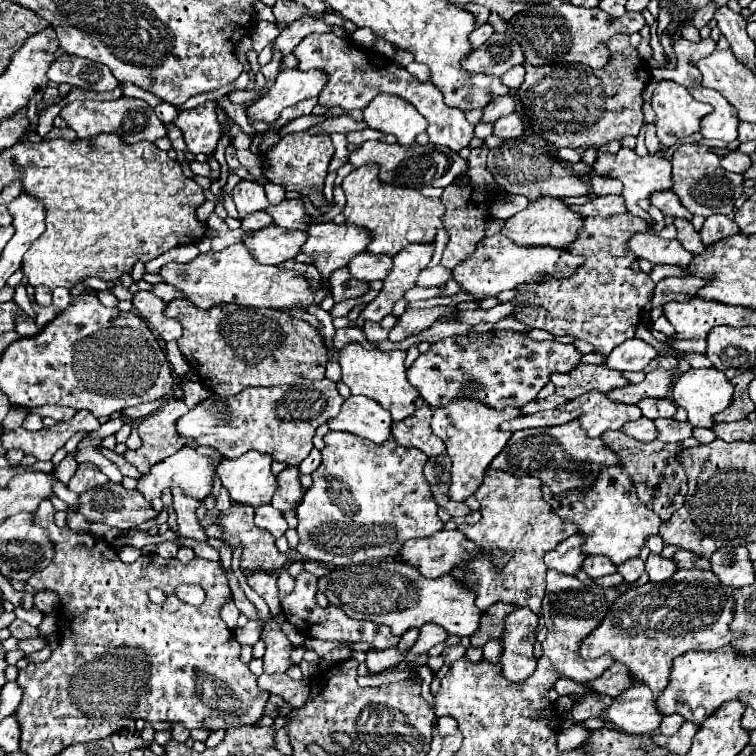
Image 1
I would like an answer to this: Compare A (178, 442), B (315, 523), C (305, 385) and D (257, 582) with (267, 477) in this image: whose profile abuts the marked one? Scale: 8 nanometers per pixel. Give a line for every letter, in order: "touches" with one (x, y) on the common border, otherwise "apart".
A: apart
B: apart
C: touches (250, 450)
D: apart

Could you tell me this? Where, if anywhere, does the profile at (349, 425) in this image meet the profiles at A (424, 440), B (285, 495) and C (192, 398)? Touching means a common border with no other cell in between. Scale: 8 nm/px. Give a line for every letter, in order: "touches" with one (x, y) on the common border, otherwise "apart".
A: touches (390, 429)
B: apart
C: apart

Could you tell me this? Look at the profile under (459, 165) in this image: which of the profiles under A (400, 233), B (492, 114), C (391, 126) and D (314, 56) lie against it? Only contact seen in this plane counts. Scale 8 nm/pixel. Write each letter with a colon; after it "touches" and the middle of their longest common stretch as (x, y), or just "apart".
A: touches (382, 180)
B: apart
C: touches (404, 145)
D: touches (444, 146)

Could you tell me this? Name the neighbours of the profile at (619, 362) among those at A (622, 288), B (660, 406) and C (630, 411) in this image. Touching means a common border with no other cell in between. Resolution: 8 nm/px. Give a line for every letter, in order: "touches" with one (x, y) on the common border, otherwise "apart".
A: touches (621, 344)
B: apart
C: apart

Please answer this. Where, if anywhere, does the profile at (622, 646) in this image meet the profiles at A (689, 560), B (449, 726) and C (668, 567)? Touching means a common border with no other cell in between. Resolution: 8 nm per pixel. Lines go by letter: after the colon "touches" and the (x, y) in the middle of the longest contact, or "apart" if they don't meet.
A: touches (695, 567)
B: apart
C: touches (666, 580)

